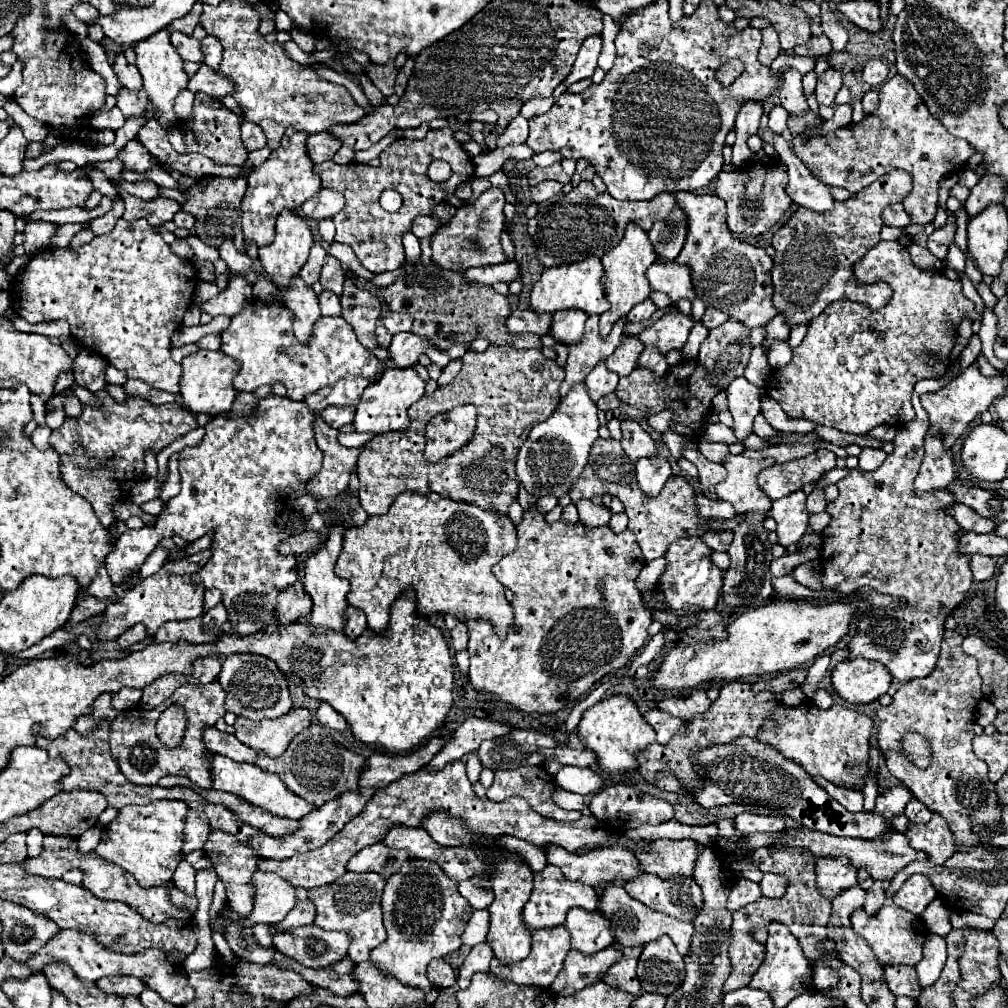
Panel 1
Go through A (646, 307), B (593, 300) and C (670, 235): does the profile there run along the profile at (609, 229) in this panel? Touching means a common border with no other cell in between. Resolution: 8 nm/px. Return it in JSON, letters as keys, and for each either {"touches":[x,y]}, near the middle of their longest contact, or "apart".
{"A":"apart","B":{"touches":[574,262]},"C":{"touches":[661,219]}}

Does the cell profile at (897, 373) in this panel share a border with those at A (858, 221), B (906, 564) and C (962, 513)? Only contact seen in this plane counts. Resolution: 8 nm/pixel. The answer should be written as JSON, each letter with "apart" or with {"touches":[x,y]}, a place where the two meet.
{"A":{"touches":[860,282]},"B":{"touches":[912,393]},"C":"apart"}

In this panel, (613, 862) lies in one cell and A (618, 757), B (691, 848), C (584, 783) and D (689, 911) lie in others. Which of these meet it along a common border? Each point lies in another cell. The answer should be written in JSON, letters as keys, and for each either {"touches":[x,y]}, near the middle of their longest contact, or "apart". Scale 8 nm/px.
{"A":"apart","B":{"touches":[639,862]},"C":"apart","D":{"touches":[635,878]}}

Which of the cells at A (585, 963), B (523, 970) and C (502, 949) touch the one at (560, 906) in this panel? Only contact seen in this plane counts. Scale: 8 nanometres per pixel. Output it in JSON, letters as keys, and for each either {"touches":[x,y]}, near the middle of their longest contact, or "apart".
{"A":"apart","B":{"touches":[548,928]},"C":{"touches":[525,903]}}

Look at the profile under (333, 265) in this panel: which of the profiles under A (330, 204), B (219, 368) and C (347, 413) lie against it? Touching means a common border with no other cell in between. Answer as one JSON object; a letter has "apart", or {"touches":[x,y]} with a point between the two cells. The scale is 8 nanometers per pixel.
{"A":"apart","B":"apart","C":"apart"}

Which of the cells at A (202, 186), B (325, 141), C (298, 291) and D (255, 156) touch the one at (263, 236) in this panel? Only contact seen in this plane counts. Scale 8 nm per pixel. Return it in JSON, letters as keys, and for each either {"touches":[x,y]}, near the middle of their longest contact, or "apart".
{"A":{"touches":[241,202]},"B":{"touches":[306,151]},"C":"apart","D":{"touches":[264,161]}}

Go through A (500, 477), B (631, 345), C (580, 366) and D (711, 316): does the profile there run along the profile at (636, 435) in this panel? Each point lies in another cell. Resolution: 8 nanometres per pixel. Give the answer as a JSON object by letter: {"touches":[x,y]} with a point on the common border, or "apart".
{"A":"apart","B":"apart","C":"apart","D":"apart"}

